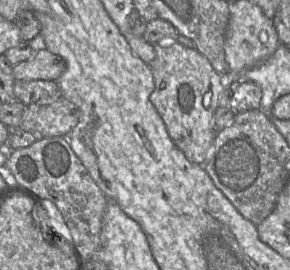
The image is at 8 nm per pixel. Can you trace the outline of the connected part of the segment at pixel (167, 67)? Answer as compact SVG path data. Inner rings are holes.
M177 41L152 44L155 58L148 63L154 79L150 102L162 118L167 133L185 157L192 163L204 165L215 138L213 118L220 94L225 89L225 78L196 49L187 48Z

